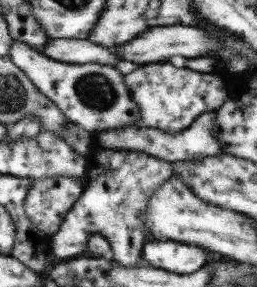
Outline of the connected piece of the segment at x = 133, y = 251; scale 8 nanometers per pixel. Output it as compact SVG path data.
M91 133L88 153L83 156L86 187L64 215L58 230L50 235L50 250L58 261L69 260L86 250L87 238L97 232L110 245L110 262L116 262L118 266L132 266L138 260L142 262L141 248L149 239L141 214L145 211L148 197L173 174L172 166L167 161L138 151L98 148L97 140L96 134Z

